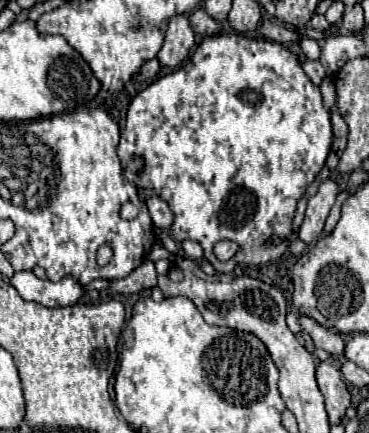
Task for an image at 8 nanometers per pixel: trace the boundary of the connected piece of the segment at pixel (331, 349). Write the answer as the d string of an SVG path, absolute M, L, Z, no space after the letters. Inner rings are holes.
M300 316L300 326L302 326L304 332L310 334L310 338L312 338L312 342L314 342L316 348L322 348L322 350L326 350L326 352L332 354L332 356L342 356L344 340L342 340L340 336L336 336L336 334L332 334L330 330L322 328L320 324L316 324L316 322L314 322L312 318L308 318L308 316Z

